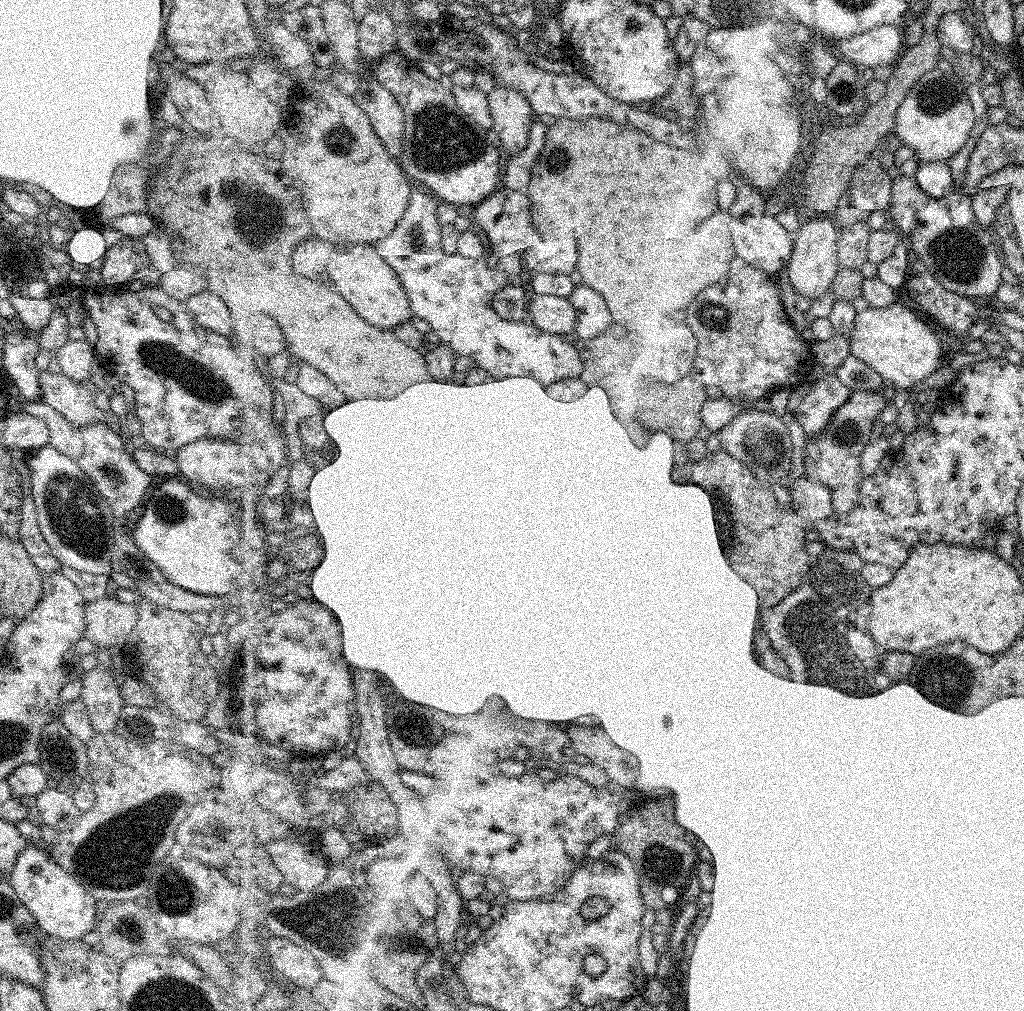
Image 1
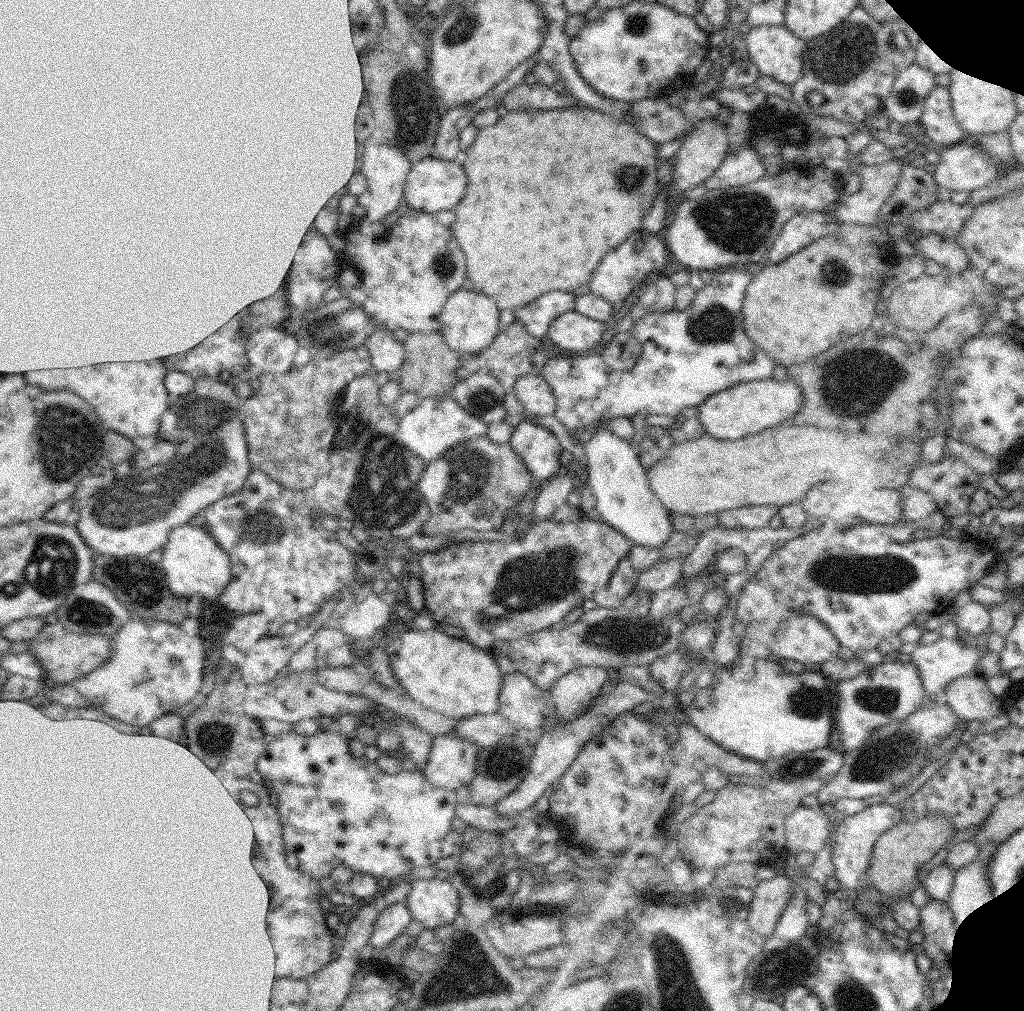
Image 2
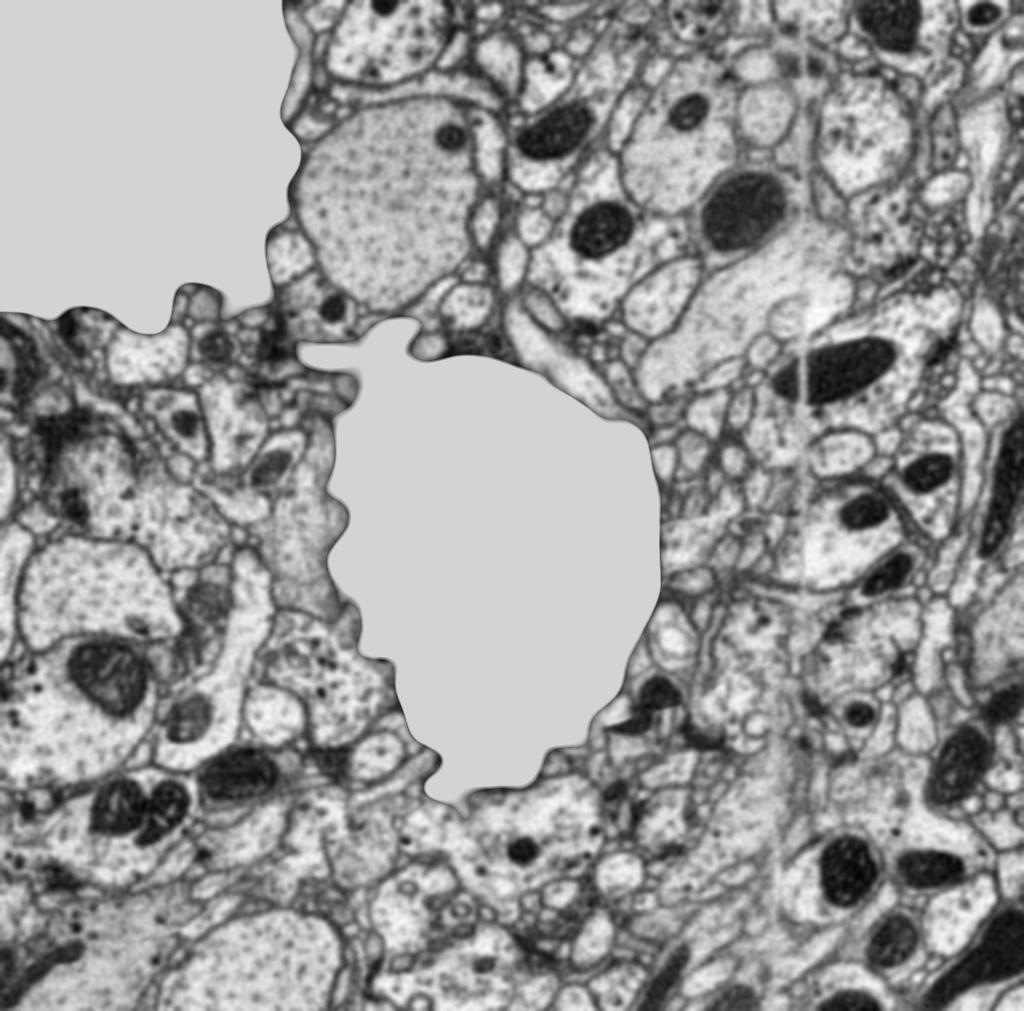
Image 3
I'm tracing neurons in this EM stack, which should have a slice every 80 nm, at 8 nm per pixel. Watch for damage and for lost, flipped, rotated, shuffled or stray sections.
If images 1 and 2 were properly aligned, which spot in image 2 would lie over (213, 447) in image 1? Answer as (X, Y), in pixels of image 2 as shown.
(809, 624)

